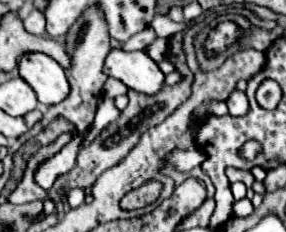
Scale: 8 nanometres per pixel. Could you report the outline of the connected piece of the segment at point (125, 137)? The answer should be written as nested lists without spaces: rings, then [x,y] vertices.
[[[176,34],[176,36],[170,38],[168,60],[170,60],[170,62],[176,66],[176,70],[182,74],[182,82],[176,84],[176,86],[166,86],[166,88],[162,88],[162,92],[158,92],[156,96],[144,96],[144,94],[138,94],[138,92],[132,92],[132,90],[130,90],[130,92],[128,92],[130,102],[128,102],[126,110],[120,114],[120,118],[118,118],[114,124],[110,124],[106,130],[102,130],[102,132],[94,138],[94,142],[92,142],[90,146],[80,148],[78,158],[76,158],[76,166],[74,166],[68,174],[60,176],[60,178],[54,182],[54,186],[52,186],[52,190],[48,192],[48,196],[56,198],[56,194],[64,196],[68,188],[76,188],[76,186],[78,186],[78,188],[88,188],[88,186],[92,186],[92,184],[96,182],[96,178],[98,178],[102,172],[106,172],[108,168],[112,168],[112,164],[120,164],[120,160],[124,160],[124,156],[128,156],[128,152],[138,144],[138,140],[140,140],[140,136],[142,136],[142,132],[144,132],[146,128],[152,128],[152,126],[164,122],[180,104],[184,104],[184,100],[188,100],[188,96],[192,94],[192,76],[194,76],[194,74],[192,74],[190,68],[186,66],[186,54],[184,54],[184,48],[182,48],[182,34]]]

